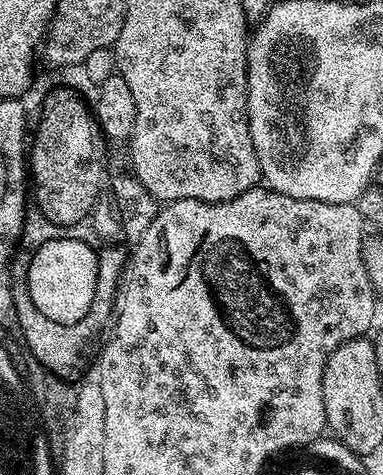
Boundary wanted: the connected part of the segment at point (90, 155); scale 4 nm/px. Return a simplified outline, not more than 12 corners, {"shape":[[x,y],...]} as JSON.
{"shape":[[71,90],[43,102],[32,193],[60,223],[97,190],[107,145]]}

